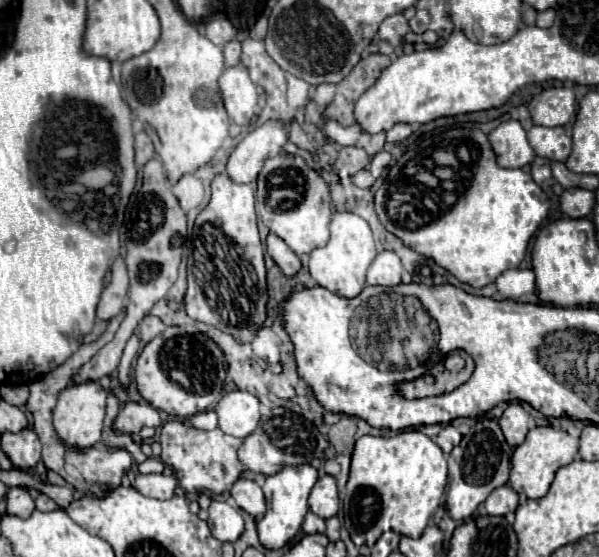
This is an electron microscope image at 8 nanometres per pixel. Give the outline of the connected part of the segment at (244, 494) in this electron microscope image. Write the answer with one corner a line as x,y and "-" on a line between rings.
240,478
232,486
232,498
238,504
238,508
242,508
254,518
262,518
266,514
266,500
264,500
262,488
252,480

